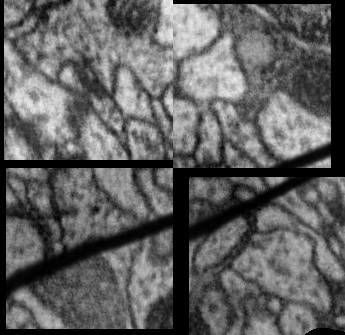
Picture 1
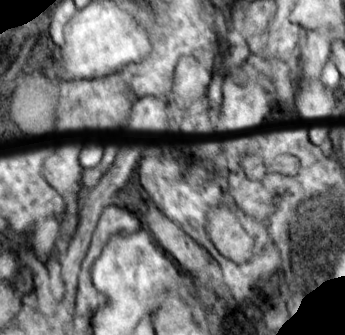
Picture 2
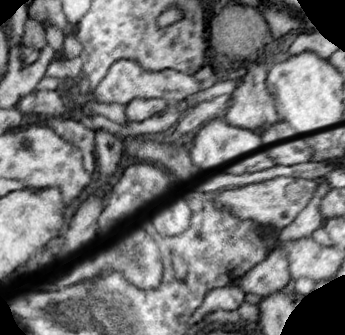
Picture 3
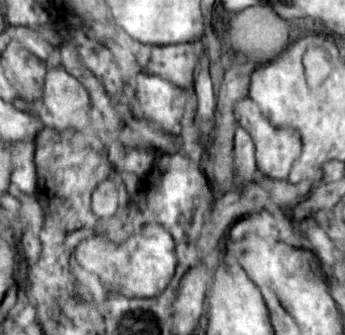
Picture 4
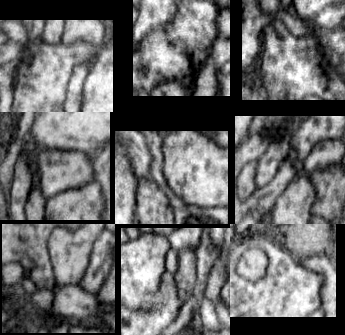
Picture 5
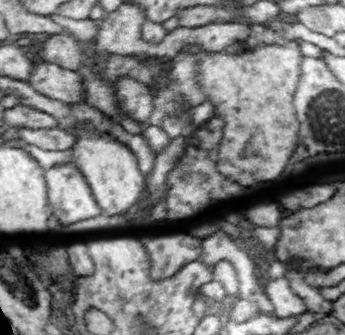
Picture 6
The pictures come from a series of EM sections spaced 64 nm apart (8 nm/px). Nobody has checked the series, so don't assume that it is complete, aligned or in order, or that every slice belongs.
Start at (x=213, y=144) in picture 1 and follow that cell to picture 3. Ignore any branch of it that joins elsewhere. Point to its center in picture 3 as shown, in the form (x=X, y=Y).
(x=218, y=105)

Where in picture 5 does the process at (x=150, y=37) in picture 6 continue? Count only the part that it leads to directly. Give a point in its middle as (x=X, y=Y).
(x=223, y=51)

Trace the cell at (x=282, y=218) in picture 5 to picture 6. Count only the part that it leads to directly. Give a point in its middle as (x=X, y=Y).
(x=66, y=84)

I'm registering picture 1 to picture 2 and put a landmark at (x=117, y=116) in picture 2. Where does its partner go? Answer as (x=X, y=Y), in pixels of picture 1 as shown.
(x=183, y=94)

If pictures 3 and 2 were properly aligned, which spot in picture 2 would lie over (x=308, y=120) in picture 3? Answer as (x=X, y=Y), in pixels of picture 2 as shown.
(x=135, y=41)

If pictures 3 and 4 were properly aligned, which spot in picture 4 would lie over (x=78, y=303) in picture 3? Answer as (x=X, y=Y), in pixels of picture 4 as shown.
(x=98, y=325)

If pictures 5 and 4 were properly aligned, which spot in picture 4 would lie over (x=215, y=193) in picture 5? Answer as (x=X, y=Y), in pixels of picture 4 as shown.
(x=124, y=284)

